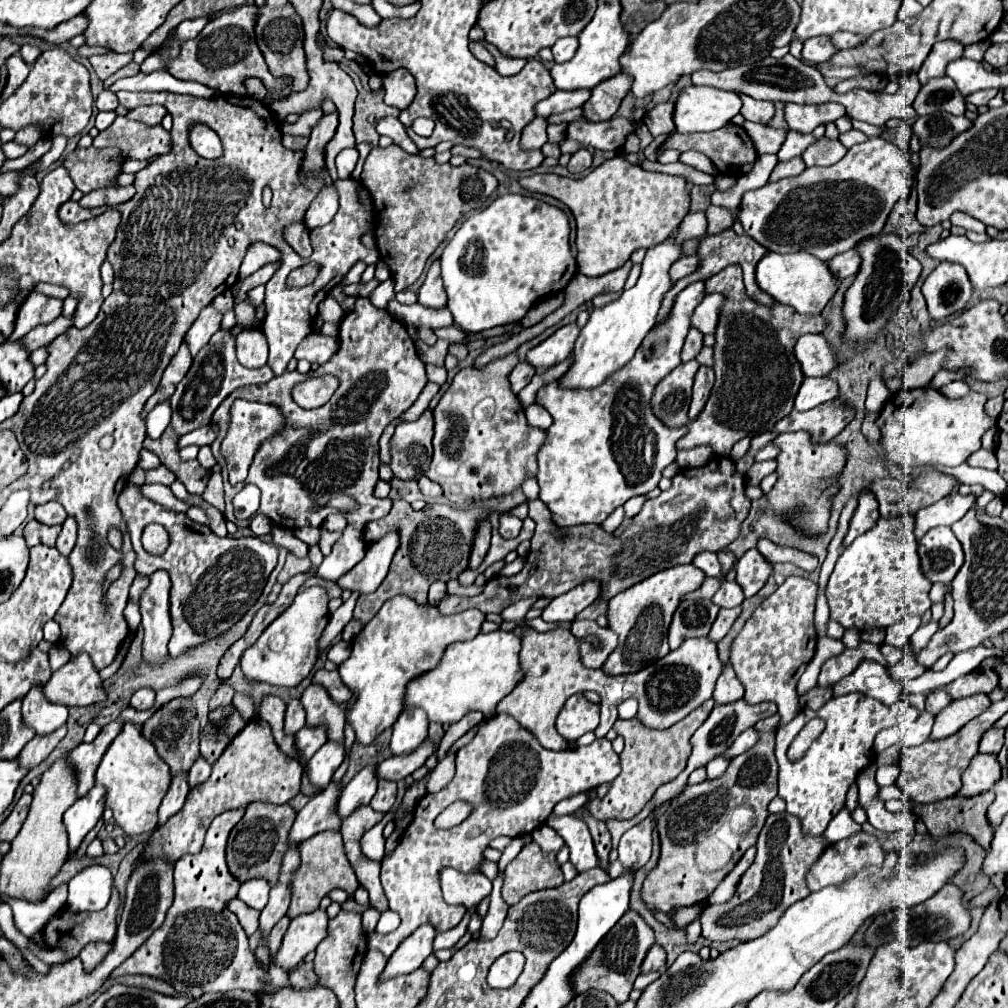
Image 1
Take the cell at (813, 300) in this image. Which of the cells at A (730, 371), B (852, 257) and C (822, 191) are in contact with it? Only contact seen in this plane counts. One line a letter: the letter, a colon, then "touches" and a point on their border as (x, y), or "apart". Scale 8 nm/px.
A: touches (795, 309)
B: touches (832, 271)
C: touches (799, 251)

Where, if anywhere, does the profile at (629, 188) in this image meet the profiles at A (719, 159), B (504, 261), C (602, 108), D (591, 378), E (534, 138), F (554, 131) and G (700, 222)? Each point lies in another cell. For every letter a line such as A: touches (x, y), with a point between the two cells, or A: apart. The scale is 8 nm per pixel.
A: apart
B: touches (577, 264)
C: apart
D: touches (663, 241)
E: apart
F: apart
G: touches (681, 222)

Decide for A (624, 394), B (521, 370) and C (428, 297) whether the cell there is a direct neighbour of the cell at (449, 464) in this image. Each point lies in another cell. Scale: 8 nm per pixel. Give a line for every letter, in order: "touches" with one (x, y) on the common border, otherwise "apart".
A: touches (537, 453)
B: touches (509, 379)
C: apart

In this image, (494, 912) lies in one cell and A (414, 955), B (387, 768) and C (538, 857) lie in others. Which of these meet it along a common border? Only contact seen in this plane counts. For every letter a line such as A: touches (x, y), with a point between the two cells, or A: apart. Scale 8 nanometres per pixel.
A: apart
B: apart
C: touches (501, 889)

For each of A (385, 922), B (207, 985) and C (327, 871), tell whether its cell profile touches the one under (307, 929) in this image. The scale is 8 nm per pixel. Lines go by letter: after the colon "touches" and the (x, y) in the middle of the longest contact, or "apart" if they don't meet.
A: apart
B: touches (279, 965)
C: touches (305, 913)

